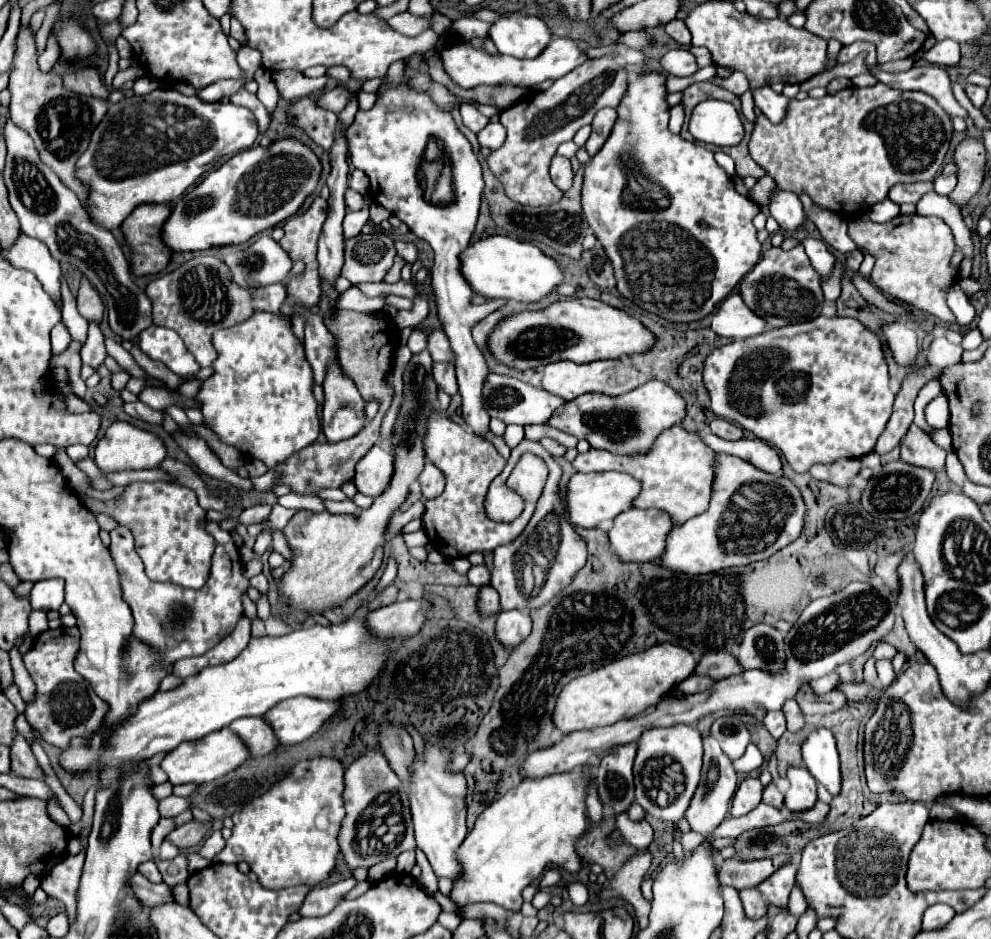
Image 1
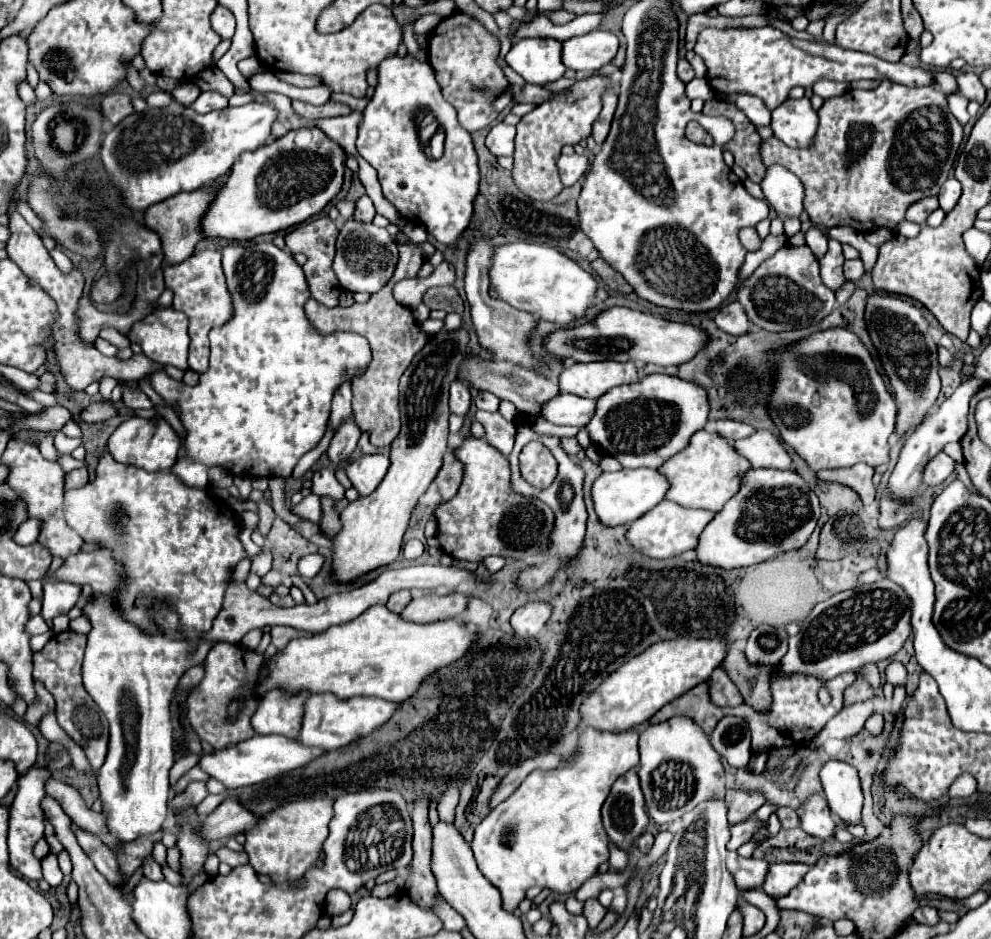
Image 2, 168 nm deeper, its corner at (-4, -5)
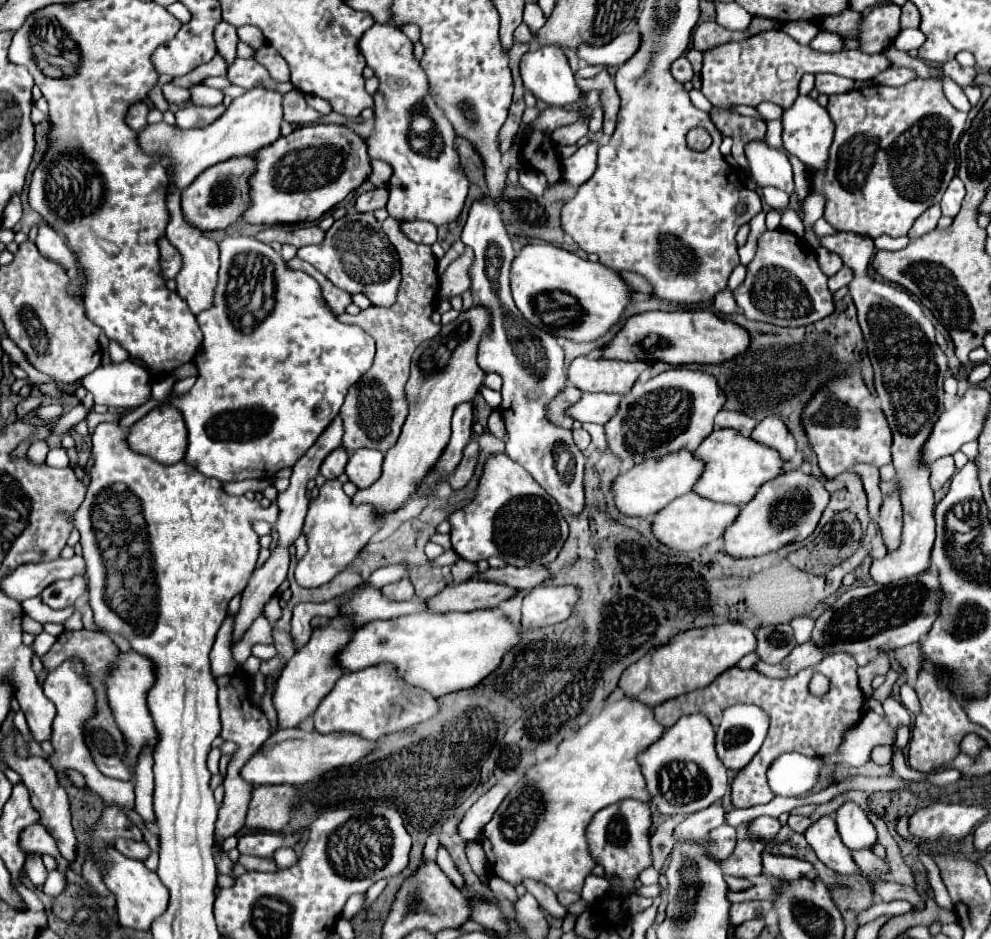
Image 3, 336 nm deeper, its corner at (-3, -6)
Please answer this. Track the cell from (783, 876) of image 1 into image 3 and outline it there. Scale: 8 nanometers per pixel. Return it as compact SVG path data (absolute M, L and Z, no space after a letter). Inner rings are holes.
M762 853L762 865L768 877L782 879L782 881L798 881L800 877L808 875L814 869L812 863L804 859L772 855L772 853Z

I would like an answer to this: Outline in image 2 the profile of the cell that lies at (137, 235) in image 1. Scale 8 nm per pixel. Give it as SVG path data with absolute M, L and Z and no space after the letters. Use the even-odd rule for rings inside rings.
M201 188L197 192L183 192L159 204L153 204L145 210L145 226L155 234L159 234L161 238L163 268L167 268L169 264L181 264L193 254L195 244L201 240L201 232L199 232L201 212L205 212L205 206L209 206L209 200L213 200L213 196L215 196L215 190Z

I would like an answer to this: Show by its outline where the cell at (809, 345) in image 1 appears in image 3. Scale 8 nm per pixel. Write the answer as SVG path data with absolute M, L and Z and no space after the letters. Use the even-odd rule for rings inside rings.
M856 369L826 383L804 409L802 423L810 445L818 455L818 465L828 479L852 469L856 463L882 467L892 461L892 433L888 429L886 417L878 405L878 399L870 395Z

